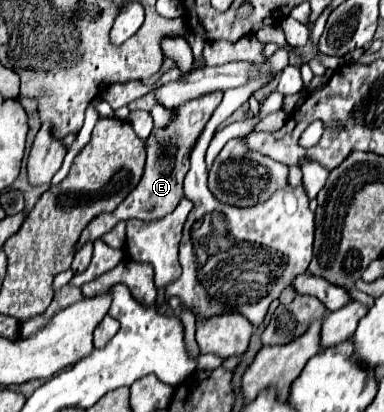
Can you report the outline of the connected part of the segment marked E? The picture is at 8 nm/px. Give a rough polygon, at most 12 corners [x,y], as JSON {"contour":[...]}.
{"contour":[[223,92],[175,108],[145,140],[141,182],[93,218],[77,246],[121,220],[157,220],[183,200],[191,150]]}

